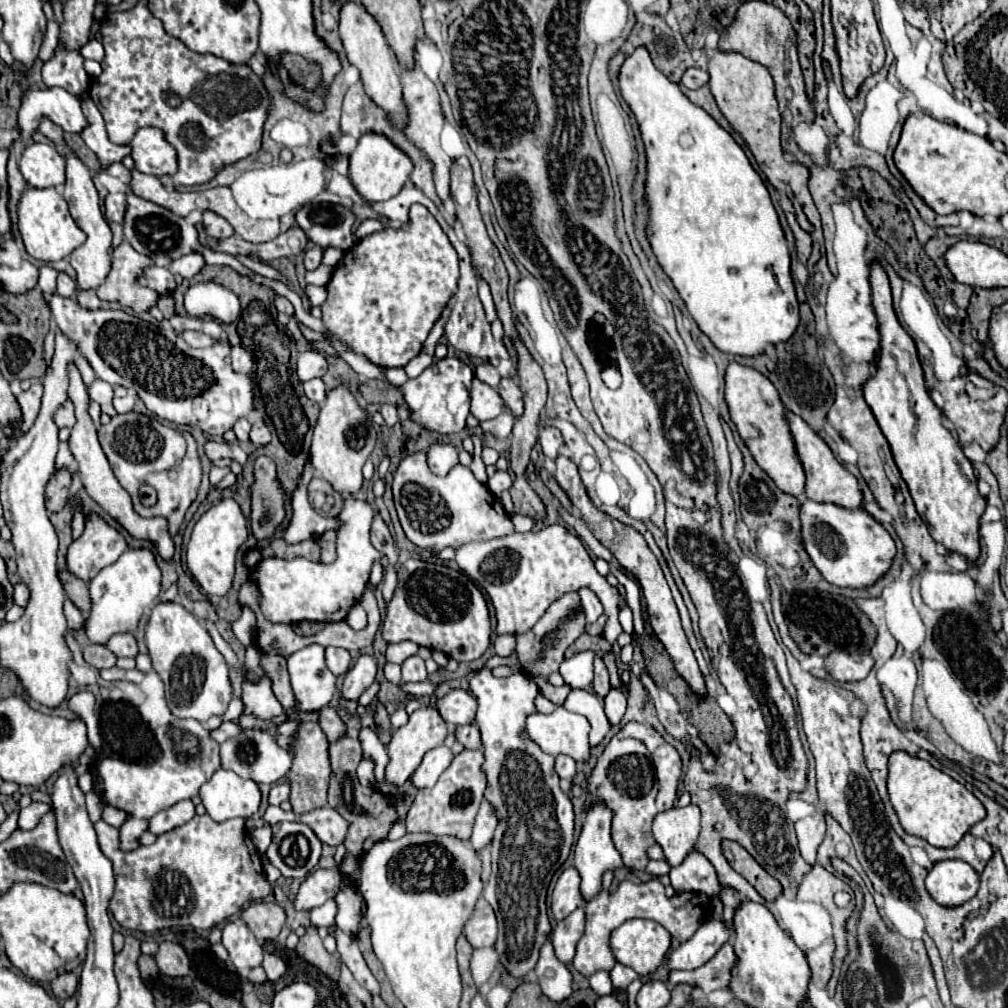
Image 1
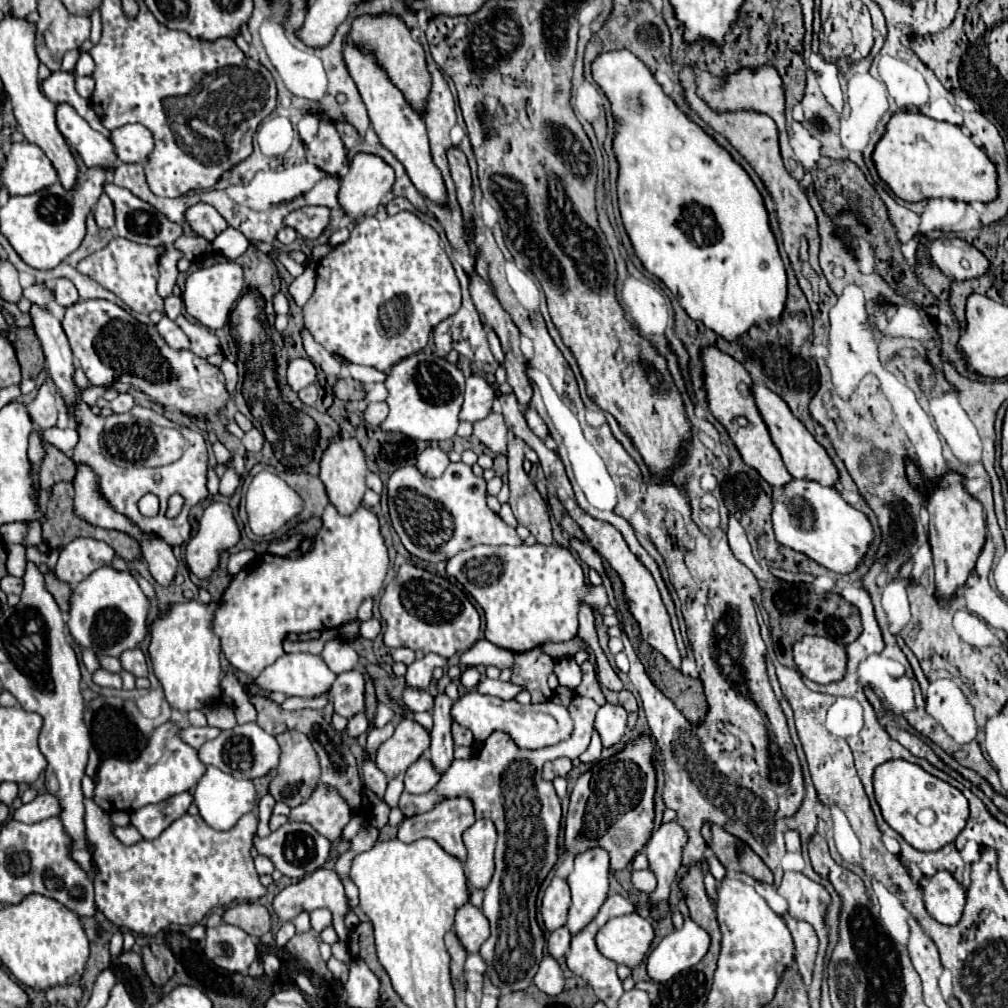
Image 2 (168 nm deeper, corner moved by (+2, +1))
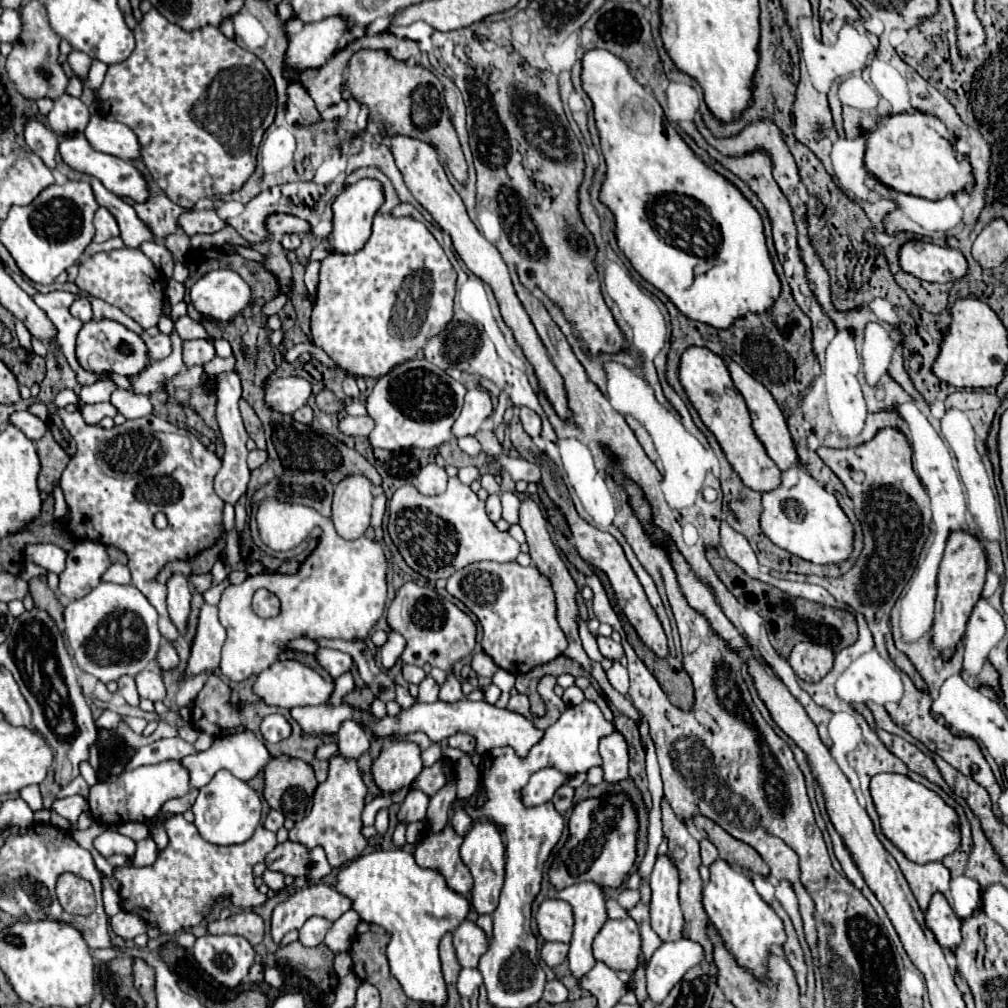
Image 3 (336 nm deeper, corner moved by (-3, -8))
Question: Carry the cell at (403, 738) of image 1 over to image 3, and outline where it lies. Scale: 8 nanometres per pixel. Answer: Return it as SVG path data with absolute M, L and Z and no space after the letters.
M400 739L388 743L372 763L372 777L380 791L394 793L408 787L422 771L422 757L416 743Z

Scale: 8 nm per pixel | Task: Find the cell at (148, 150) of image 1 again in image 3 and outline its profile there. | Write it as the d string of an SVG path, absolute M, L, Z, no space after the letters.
M94 115L84 131L84 137L90 141L92 149L126 159L136 161L140 159L140 145L132 129L122 123L108 121L100 115Z

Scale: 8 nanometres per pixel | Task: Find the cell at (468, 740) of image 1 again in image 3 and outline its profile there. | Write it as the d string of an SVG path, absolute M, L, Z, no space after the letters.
M456 733L456 735L452 735L448 739L448 745L450 747L456 747L456 749L462 749L464 753L472 753L474 747L476 747L476 741L468 733Z

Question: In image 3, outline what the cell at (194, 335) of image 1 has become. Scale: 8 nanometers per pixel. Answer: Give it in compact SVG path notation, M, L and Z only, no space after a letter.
M156 335L156 337L142 337L146 341L146 355L152 363L166 359L172 353L172 343L168 335Z

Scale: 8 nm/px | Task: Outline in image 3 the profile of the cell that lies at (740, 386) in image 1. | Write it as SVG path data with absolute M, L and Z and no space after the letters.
M690 347L680 355L680 383L692 401L692 407L698 411L700 419L708 427L710 433L714 433L716 441L720 443L728 463L738 473L742 483L754 491L772 491L780 485L780 469L774 465L774 461L768 457L764 445L754 435L754 429L750 425L748 407L734 387L730 373L726 365L722 363L720 355L712 353L706 347Z

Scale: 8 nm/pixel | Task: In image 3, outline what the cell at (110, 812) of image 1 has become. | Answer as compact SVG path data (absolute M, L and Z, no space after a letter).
M126 823L126 825L120 825L118 831L126 837L134 839L134 841L142 841L150 835L150 829L148 829L146 823Z

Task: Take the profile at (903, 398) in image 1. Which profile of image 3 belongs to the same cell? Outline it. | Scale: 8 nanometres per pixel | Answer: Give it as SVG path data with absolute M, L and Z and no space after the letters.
M966 531L952 533L948 537L944 557L940 563L940 571L938 571L936 617L934 617L934 627L932 627L932 647L940 653L940 657L950 659L952 649L964 637L966 621L968 621L976 601L980 599L986 571L988 571L988 563L986 563L986 553L984 553L980 541Z

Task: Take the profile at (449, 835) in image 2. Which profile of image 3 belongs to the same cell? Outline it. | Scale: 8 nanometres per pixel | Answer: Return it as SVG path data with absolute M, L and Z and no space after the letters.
M448 825L442 833L428 833L418 845L414 859L424 869L438 869L442 877L446 877L446 885L456 893L468 895L474 881L468 867L460 859L462 837L454 833L452 825Z

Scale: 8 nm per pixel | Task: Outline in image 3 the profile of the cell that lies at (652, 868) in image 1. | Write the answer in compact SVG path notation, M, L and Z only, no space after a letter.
M622 889L622 893L618 895L618 903L620 903L622 909L626 909L626 911L630 911L638 901L640 901L640 891Z

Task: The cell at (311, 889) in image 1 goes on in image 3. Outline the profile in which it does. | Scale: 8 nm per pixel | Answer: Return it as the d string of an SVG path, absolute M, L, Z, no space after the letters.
M324 883L308 885L274 907L270 929L272 941L280 943L288 931L300 929L314 915L336 921L348 909L352 909L350 899L346 899L334 887Z

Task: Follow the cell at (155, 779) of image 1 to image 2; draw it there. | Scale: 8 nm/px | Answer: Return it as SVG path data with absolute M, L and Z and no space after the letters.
M169 720L153 730L153 738L149 740L147 748L141 752L137 760L117 760L107 758L99 764L95 776L95 804L99 804L105 812L125 810L135 812L141 806L157 804L167 800L169 796L181 794L197 786L201 776L205 774L205 764L201 764L197 750L189 748L179 736L179 726Z

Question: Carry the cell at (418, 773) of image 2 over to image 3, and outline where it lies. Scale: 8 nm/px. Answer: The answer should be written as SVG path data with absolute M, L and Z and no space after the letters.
M412 789L406 799L402 801L400 805L400 811L398 811L398 823L414 823L414 821L422 821L426 817L426 809L428 809L428 803L430 799L418 791L418 789Z

